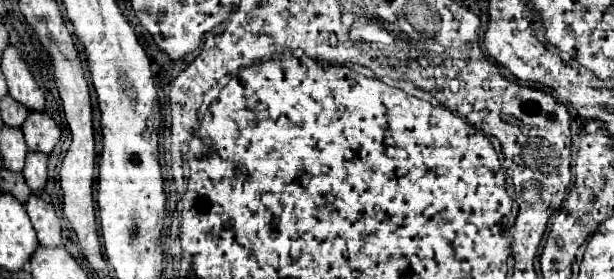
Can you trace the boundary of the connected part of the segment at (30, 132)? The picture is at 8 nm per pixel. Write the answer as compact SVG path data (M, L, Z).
M30 110L22 124L22 132L28 150L40 150L44 154L50 154L60 138L60 126L46 110Z

